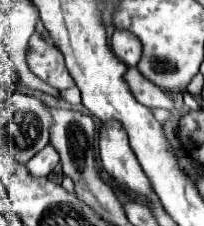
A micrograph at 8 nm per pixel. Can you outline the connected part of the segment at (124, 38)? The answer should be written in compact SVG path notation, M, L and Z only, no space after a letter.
M117 30L113 42L115 42L115 56L127 66L137 66L141 58L141 42L135 40L131 32L125 30Z

